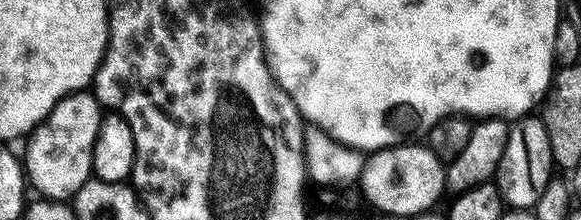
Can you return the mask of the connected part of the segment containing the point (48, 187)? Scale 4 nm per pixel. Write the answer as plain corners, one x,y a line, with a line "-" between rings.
91,90
65,95
54,109
27,136
28,148
22,151
26,179
46,199
68,201
92,175
92,146
98,137
102,108

